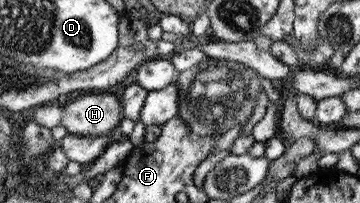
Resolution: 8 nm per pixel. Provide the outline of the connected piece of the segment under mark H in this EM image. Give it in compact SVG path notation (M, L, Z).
M89 93L65 104L60 124L71 135L109 135L123 118L120 99L114 94Z

